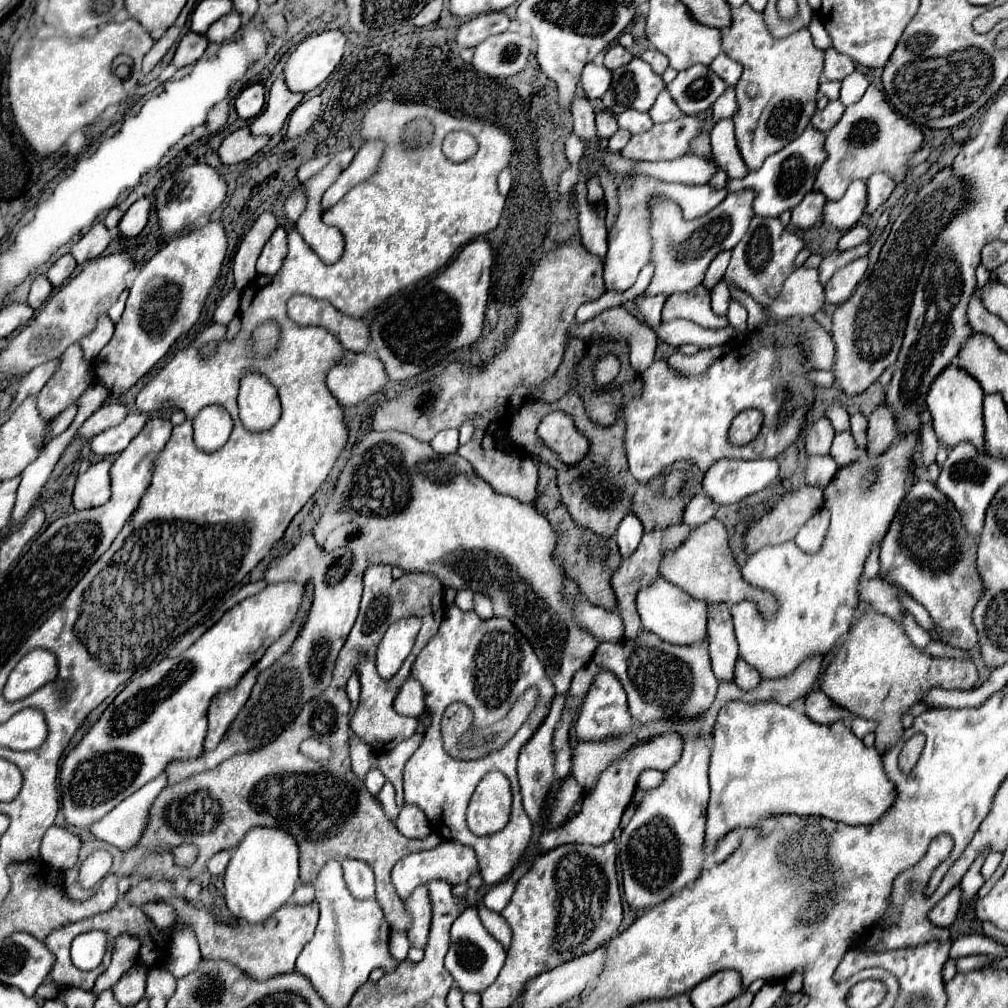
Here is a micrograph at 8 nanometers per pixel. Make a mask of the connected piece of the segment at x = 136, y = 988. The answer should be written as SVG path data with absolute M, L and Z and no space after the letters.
M137 962L129 972L121 976L121 980L111 988L115 998L123 1006L135 1006L145 996L145 982L147 982L149 966L143 962Z

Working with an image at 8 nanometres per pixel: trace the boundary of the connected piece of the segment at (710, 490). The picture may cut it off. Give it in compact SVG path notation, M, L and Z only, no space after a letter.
M719 460L701 482L703 494L715 504L735 504L763 490L777 478L777 460Z

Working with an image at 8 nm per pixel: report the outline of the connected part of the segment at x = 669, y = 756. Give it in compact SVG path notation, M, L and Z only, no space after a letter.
M665 732L665 734L659 734L655 738L649 738L643 744L633 746L631 750L621 754L617 760L613 760L609 768L605 768L601 772L601 776L597 778L597 784L589 792L585 792L581 810L573 818L569 818L563 826L559 826L551 832L545 832L535 842L533 852L541 854L547 850L553 850L559 844L569 844L569 842L581 842L581 844L593 844L593 846L603 846L603 844L611 842L613 832L621 822L623 810L627 808L627 804L633 798L639 772L645 768L657 768L657 770L665 772L667 768L671 768L679 760L679 756L681 756L681 736L677 732Z

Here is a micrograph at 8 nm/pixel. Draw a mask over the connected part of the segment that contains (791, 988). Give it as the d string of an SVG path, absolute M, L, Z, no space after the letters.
M795 972L791 974L787 980L785 980L785 990L789 994L795 994L795 992L801 992L803 988L803 972Z

